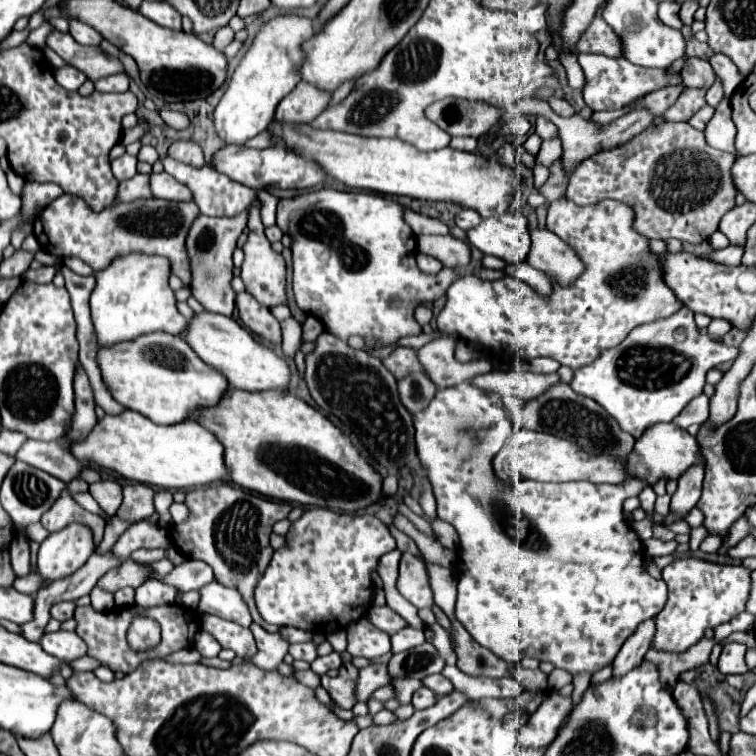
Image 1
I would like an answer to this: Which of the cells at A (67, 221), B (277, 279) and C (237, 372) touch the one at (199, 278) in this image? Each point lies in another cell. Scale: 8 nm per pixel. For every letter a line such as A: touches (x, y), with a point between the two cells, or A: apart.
A: touches (185, 249)
B: touches (247, 217)
C: touches (218, 313)

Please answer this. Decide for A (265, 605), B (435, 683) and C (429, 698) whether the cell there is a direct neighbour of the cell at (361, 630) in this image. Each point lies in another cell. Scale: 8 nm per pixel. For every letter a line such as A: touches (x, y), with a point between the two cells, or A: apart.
A: touches (354, 622)
B: apart
C: apart

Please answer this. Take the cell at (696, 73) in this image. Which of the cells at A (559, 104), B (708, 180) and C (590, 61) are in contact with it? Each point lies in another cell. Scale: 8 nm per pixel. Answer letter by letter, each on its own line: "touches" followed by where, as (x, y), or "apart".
A: apart
B: apart
C: touches (681, 78)

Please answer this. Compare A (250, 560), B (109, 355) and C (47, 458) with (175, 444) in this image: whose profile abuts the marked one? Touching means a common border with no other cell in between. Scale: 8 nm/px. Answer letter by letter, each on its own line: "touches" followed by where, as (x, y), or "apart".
A: touches (207, 486)
B: touches (155, 421)
C: touches (76, 458)

